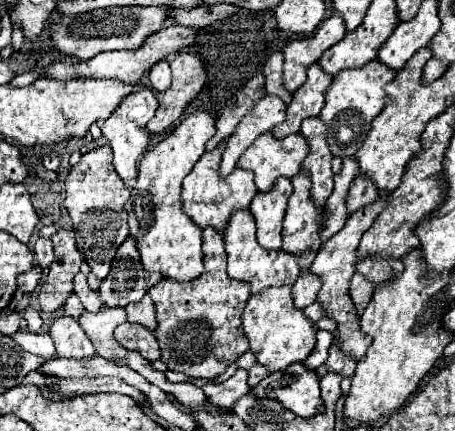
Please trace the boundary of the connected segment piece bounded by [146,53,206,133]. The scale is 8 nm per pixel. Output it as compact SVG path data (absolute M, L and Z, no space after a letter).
M176 53L172 63L172 85L162 93L162 103L148 123L150 133L162 133L174 125L184 107L198 95L206 81L206 71L196 55Z

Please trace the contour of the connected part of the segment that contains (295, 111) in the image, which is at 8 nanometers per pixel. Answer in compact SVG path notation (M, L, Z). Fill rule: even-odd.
M318 63L310 65L306 83L294 93L294 99L286 109L288 111L286 121L282 125L274 127L272 133L276 137L286 137L286 135L298 133L300 125L306 117L320 115L320 111L324 107L324 95L326 95L332 81L334 81L334 77L324 73L324 69Z

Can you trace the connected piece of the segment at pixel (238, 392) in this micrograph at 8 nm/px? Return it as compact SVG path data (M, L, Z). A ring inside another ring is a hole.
M236 369L236 373L230 379L226 379L224 383L206 383L202 389L204 389L206 397L210 399L210 403L228 411L228 409L232 409L232 405L236 403L238 397L242 397L250 391L248 371Z

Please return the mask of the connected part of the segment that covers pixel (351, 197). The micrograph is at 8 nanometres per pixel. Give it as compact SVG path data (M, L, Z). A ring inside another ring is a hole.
M356 175L356 179L352 181L350 185L350 191L348 191L348 197L346 197L346 203L348 203L348 211L356 211L368 203L372 203L374 199L378 197L378 187L372 179L368 179L366 175Z

